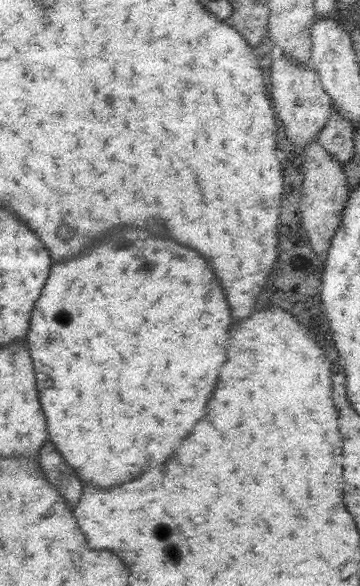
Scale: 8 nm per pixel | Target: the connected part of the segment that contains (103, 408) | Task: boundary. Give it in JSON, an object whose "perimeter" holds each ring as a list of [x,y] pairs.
{"perimeter":[[[122,228],[114,232],[106,242],[100,242],[94,248],[90,248],[84,256],[62,262],[62,266],[60,262],[52,266],[48,286],[44,286],[42,296],[38,298],[38,304],[32,312],[30,332],[25,342],[28,342],[26,346],[36,368],[36,384],[40,392],[40,404],[46,414],[48,438],[54,442],[56,450],[64,456],[66,464],[74,468],[82,482],[90,482],[98,488],[120,486],[148,472],[152,464],[164,464],[180,448],[182,440],[192,432],[194,424],[206,414],[208,400],[218,380],[218,368],[222,368],[224,364],[226,336],[230,324],[230,308],[210,264],[198,252],[180,246],[170,238],[154,238],[146,230]]]}

